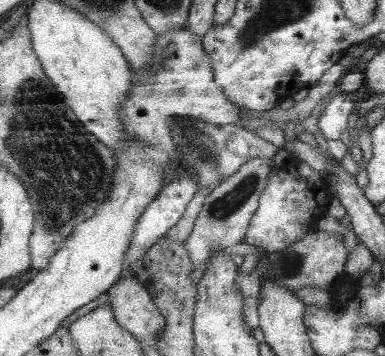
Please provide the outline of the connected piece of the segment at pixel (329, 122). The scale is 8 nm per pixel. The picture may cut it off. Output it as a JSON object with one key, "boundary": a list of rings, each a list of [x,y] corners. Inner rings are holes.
{"boundary":[[[340,93],[328,105],[323,116],[319,119],[319,125],[327,140],[343,139],[343,131],[349,127],[349,119],[358,108],[358,103],[350,94]]]}

